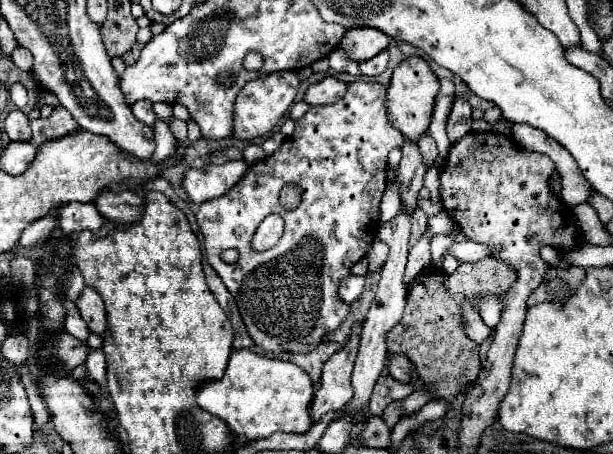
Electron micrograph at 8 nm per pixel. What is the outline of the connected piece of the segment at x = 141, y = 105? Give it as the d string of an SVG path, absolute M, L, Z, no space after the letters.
M139 100L139 102L135 102L135 106L131 106L131 108L133 108L133 114L135 114L137 120L141 120L141 122L145 122L145 124L149 124L149 126L155 122L155 112L153 112L153 104L151 104L151 102Z

